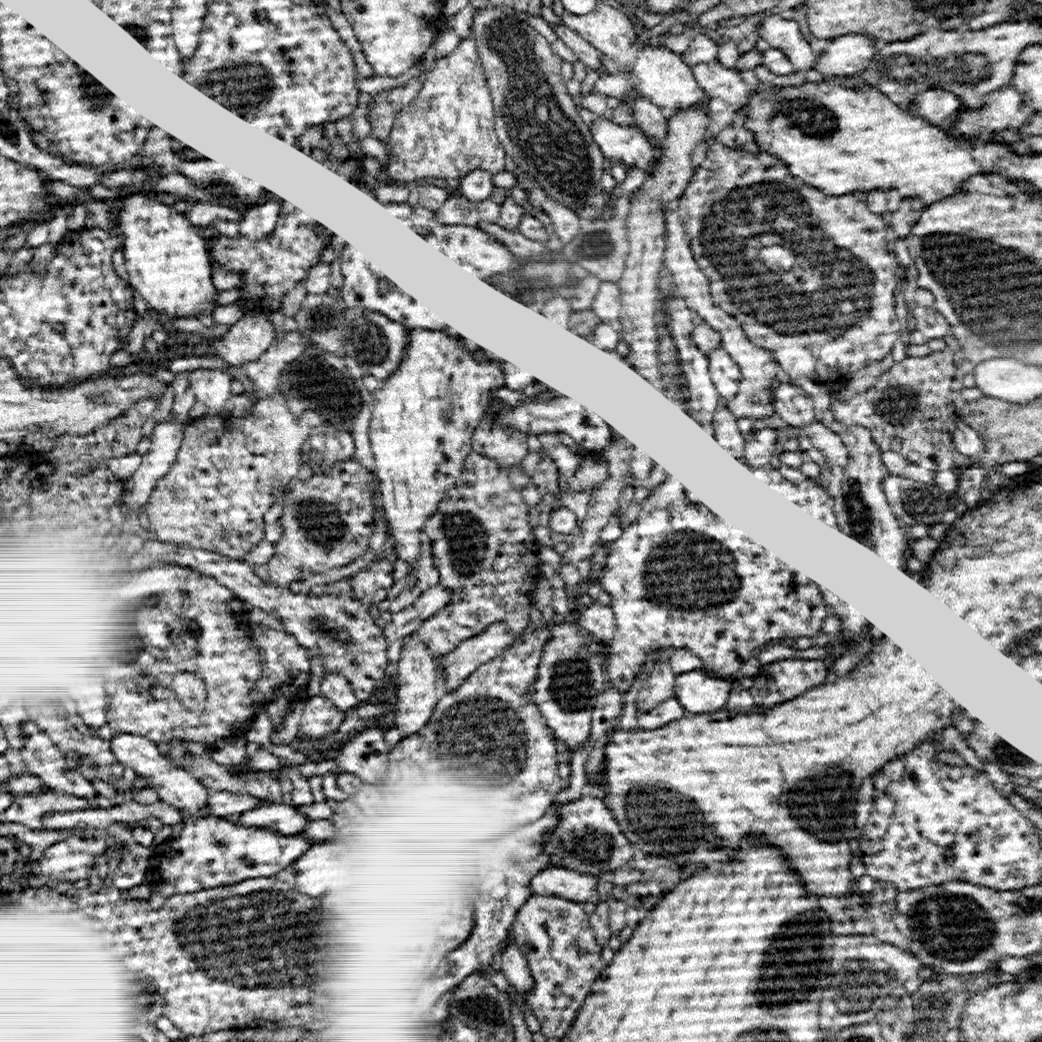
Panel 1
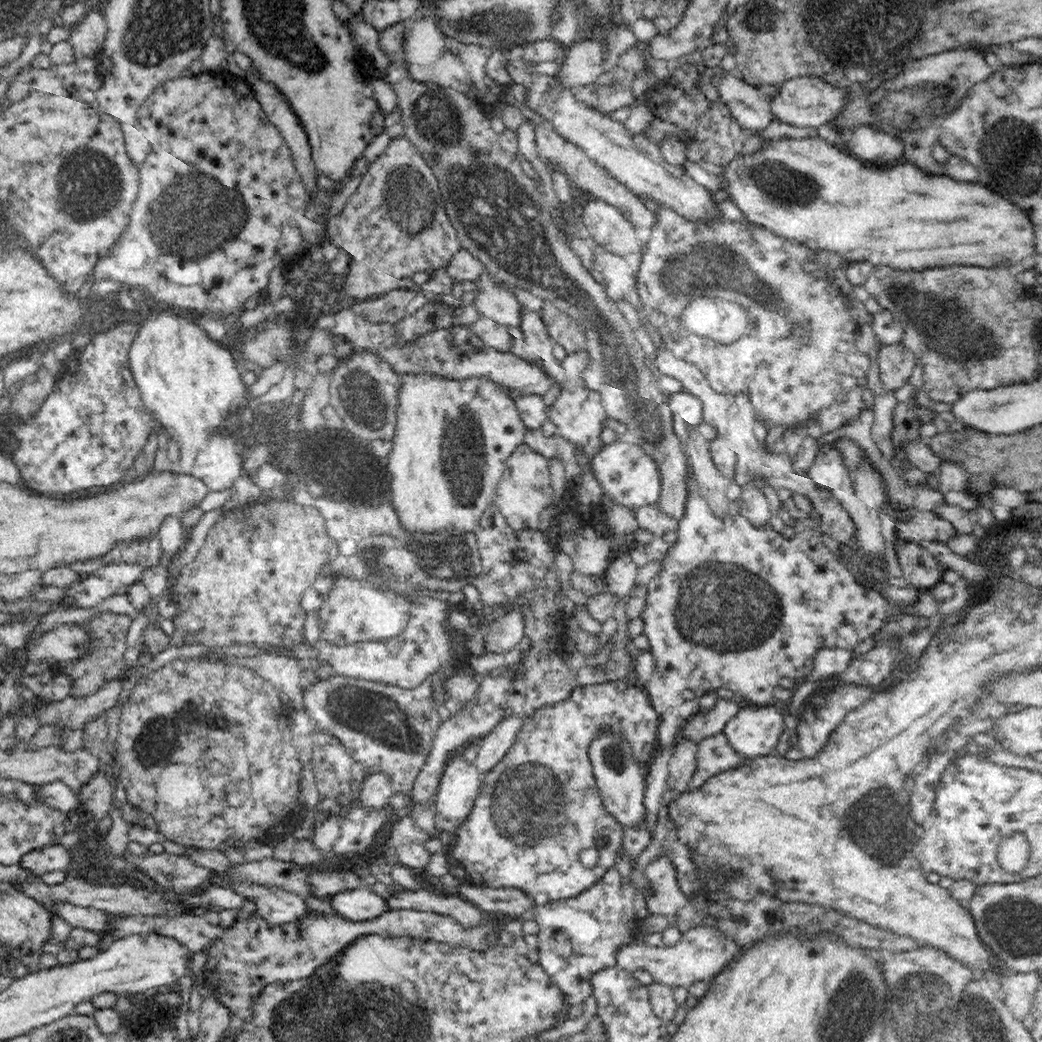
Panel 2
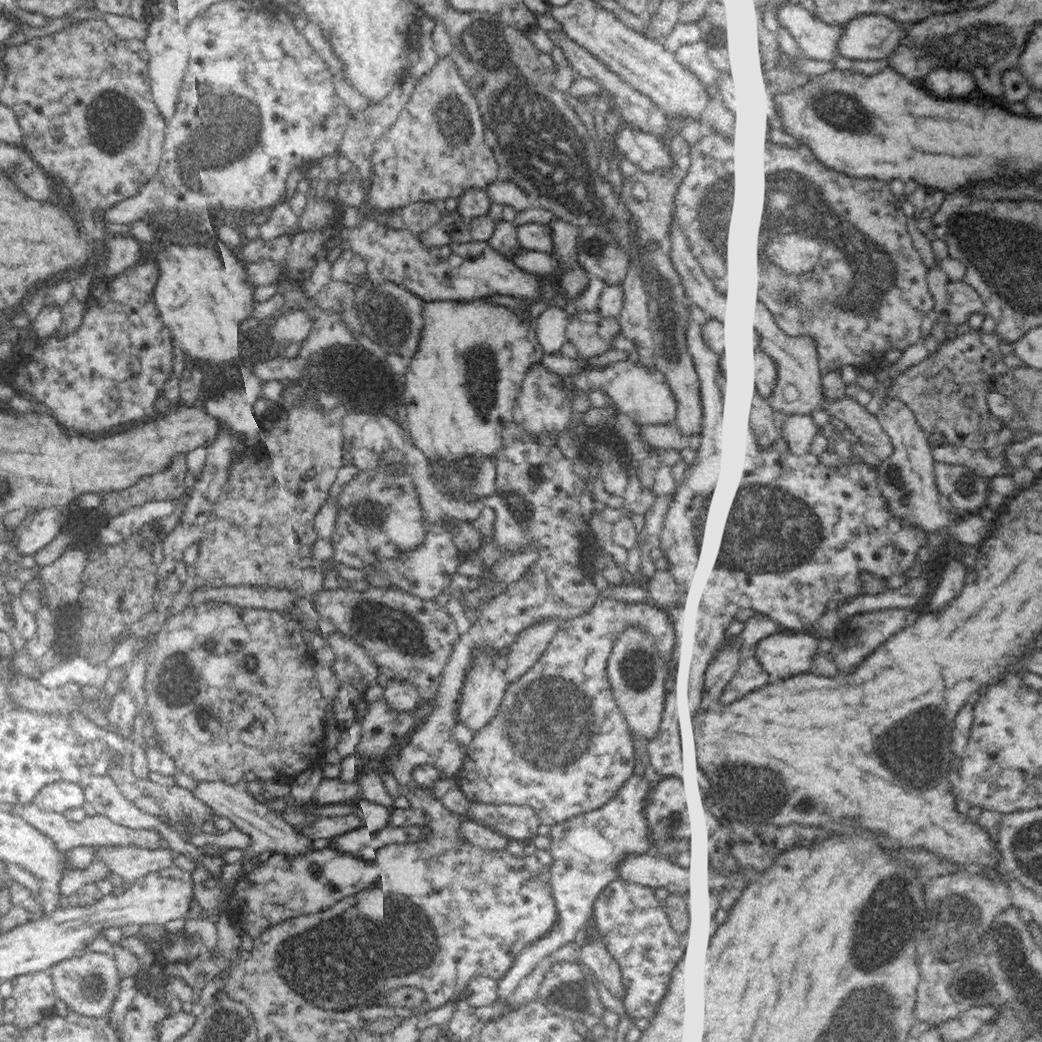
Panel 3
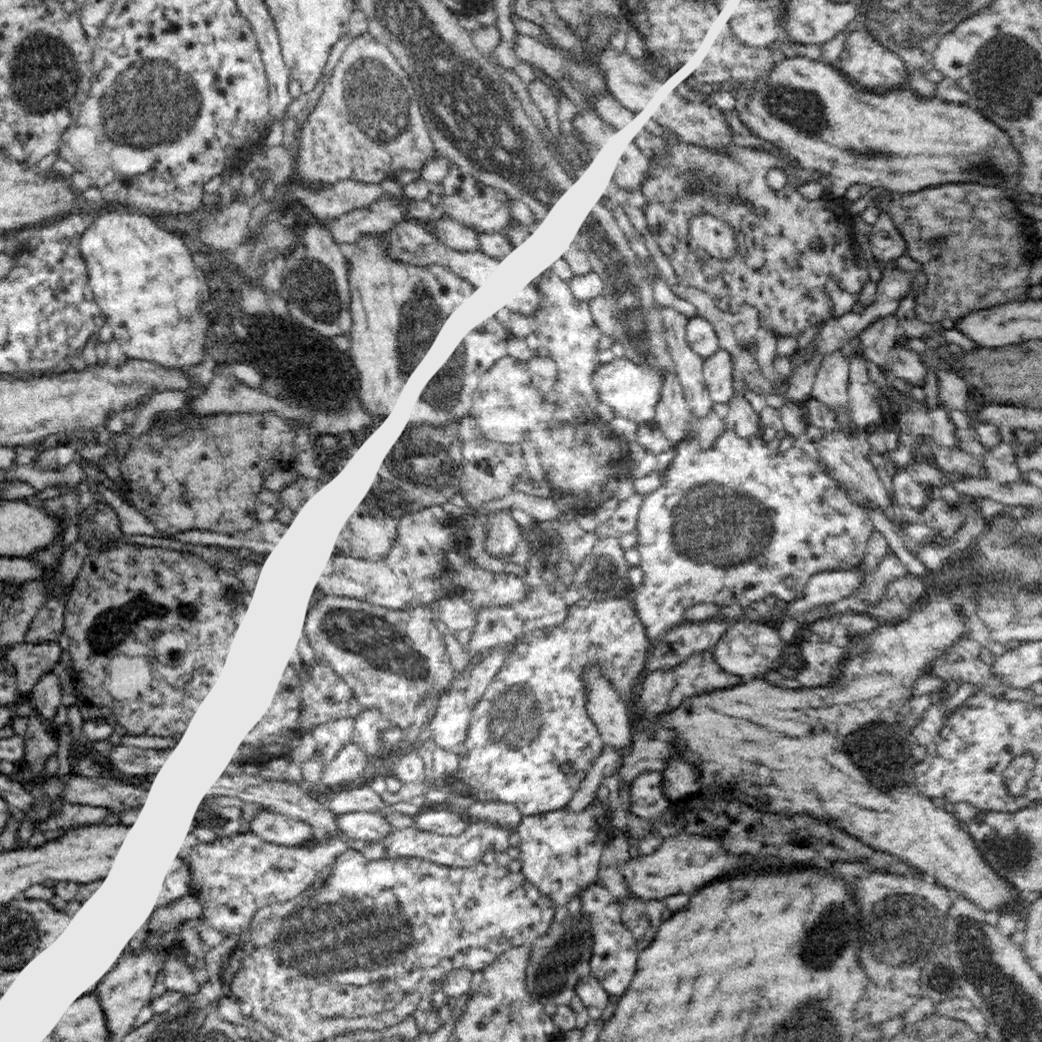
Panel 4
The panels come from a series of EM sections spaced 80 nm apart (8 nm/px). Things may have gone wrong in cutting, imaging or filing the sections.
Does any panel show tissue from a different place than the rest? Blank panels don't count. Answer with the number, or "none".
none

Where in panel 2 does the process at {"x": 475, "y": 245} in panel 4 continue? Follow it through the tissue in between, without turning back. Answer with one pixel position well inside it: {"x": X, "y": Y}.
{"x": 488, "y": 328}

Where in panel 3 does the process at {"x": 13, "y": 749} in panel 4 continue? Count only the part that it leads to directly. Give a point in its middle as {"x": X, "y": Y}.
{"x": 56, "y": 798}

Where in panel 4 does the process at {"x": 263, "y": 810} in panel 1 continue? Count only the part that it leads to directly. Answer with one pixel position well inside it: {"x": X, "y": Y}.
{"x": 361, "y": 826}

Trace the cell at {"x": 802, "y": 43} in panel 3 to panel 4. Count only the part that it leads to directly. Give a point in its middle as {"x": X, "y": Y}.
{"x": 757, "y": 23}

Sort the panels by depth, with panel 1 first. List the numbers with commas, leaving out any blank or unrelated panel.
1, 3, 2, 4

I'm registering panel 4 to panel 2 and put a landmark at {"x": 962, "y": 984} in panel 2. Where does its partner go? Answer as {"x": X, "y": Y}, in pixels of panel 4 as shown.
{"x": 950, "y": 905}

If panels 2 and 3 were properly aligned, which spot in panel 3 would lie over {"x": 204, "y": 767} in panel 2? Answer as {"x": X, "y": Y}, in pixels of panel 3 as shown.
{"x": 230, "y": 706}

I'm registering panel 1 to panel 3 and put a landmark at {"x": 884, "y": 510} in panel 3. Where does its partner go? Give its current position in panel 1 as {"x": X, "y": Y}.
{"x": 841, "y": 523}

